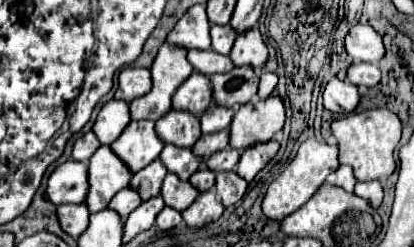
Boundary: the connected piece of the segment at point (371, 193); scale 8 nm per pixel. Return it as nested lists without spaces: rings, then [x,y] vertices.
[[[372,180],[372,182],[356,182],[354,192],[360,198],[368,200],[372,208],[378,208],[382,204],[382,186],[380,186],[378,180]]]

